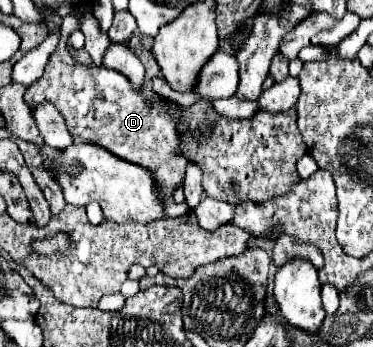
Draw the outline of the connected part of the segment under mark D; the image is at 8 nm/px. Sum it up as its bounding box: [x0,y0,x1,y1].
[24,33,188,201]

